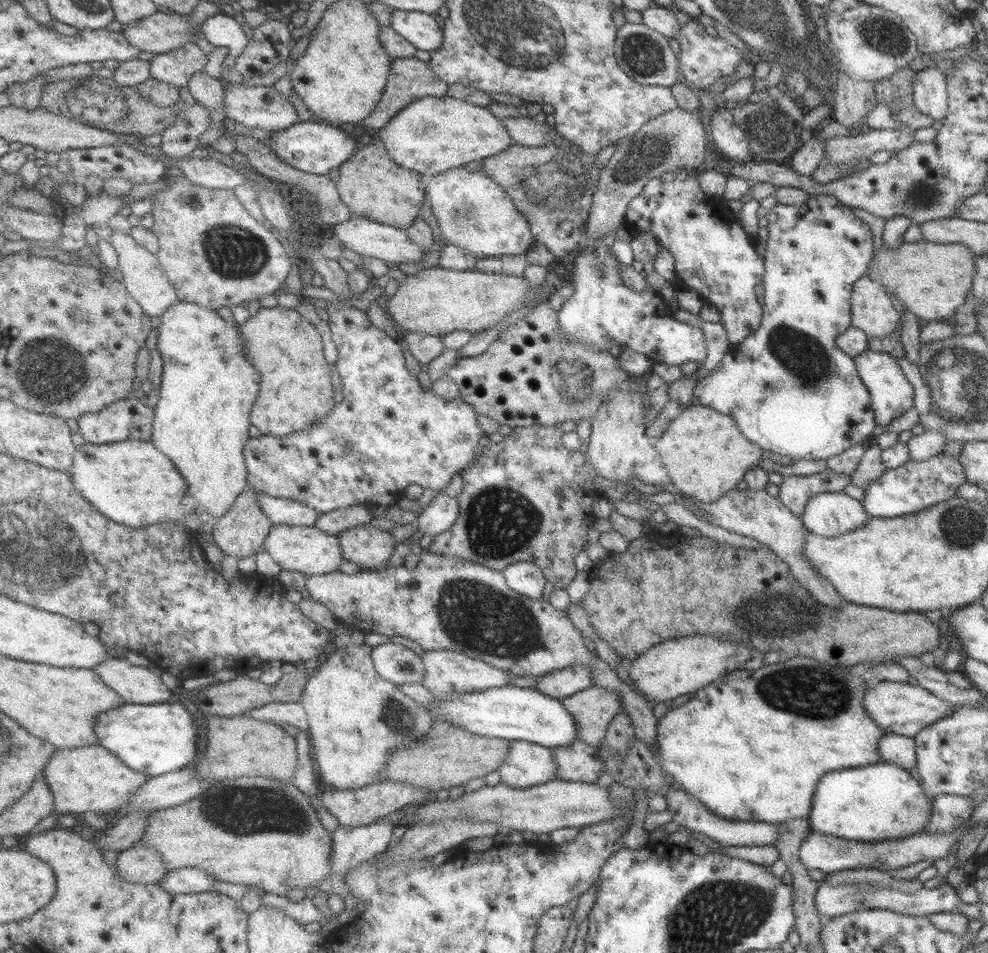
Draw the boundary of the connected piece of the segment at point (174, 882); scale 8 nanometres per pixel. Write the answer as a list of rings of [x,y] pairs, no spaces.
[[[182,868],[169,871],[159,882],[163,890],[171,894],[200,893],[215,890],[216,880],[212,874],[200,868]]]

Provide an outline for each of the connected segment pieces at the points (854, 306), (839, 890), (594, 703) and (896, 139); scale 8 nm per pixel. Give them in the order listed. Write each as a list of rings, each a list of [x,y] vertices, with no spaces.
[[[862,275],[854,282],[850,293],[851,327],[863,331],[869,339],[883,338],[896,330],[901,315],[878,282]]]
[[[827,881],[819,883],[815,896],[814,905],[817,916],[820,918],[821,924],[831,920],[834,916],[850,913],[855,910],[863,910],[865,908],[887,909],[906,915],[926,915],[939,911],[958,911],[957,906],[963,903],[955,888],[943,882],[936,889],[925,889],[921,887],[915,893],[908,893],[898,890],[896,887],[883,888],[879,885],[840,885],[831,886]]]
[[[589,686],[562,699],[562,703],[574,714],[578,723],[578,738],[591,746],[598,746],[605,736],[609,721],[622,712],[622,701],[618,694],[601,686]]]
[[[871,129],[865,133],[859,133],[853,136],[833,137],[824,142],[824,157],[828,158],[833,164],[842,164],[852,158],[868,158],[877,150],[887,150],[887,152],[895,152],[902,148],[907,148],[912,140],[912,132],[905,129],[897,131],[897,129]]]

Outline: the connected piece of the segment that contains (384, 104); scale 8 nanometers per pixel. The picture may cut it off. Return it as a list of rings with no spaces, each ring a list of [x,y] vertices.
[[[399,58],[393,59],[391,64],[390,81],[387,84],[386,93],[383,95],[379,106],[369,118],[363,121],[363,124],[371,130],[380,130],[383,126],[390,124],[393,118],[402,113],[407,106],[417,102],[423,97],[442,97],[447,95],[449,84],[439,79],[439,75],[435,73],[429,62],[417,60],[417,58]]]

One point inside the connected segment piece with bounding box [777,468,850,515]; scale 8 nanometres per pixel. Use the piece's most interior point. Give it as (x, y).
(794, 491)

